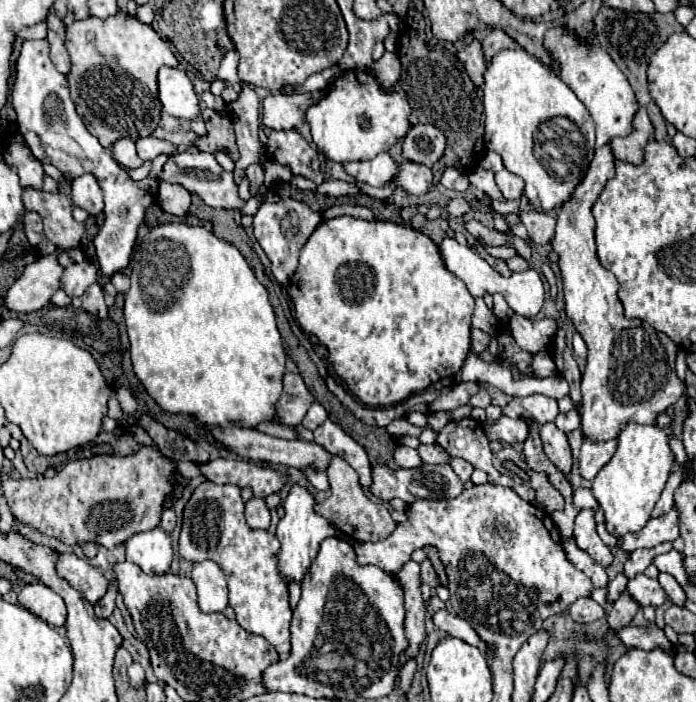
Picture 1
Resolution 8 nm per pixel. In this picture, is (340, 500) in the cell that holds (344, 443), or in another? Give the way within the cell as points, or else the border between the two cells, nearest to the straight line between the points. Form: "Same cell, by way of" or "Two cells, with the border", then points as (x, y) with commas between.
Two cells, with the border (333, 457), (340, 456), (340, 458), (344, 458), (344, 460), (346, 460), (346, 462), (350, 464), (350, 466), (358, 473), (359, 481), (363, 489)

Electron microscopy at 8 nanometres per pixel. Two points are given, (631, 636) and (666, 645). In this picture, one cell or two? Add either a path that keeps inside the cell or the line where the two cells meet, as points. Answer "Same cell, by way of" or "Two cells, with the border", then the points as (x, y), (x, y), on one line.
Same cell, by way of (648, 639)

